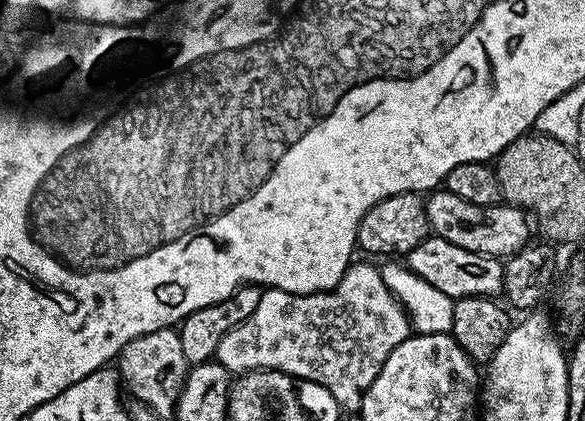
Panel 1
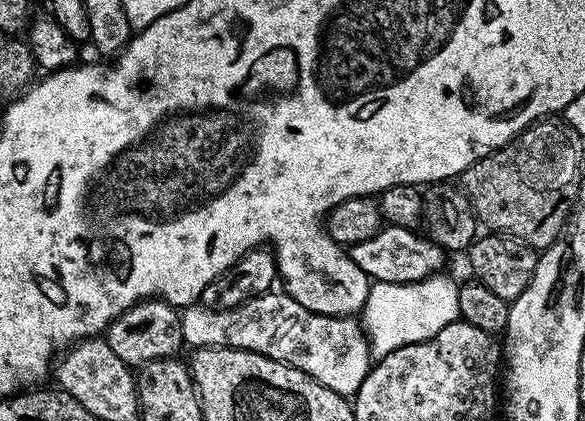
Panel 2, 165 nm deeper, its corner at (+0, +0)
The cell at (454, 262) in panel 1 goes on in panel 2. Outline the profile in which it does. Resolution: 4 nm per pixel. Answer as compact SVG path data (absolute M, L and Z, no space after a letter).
M381 227L366 242L358 242L347 249L348 257L368 275L369 281L390 282L391 284L413 284L425 280L427 276L437 275L446 259L443 248L437 246L427 235L410 228Z

